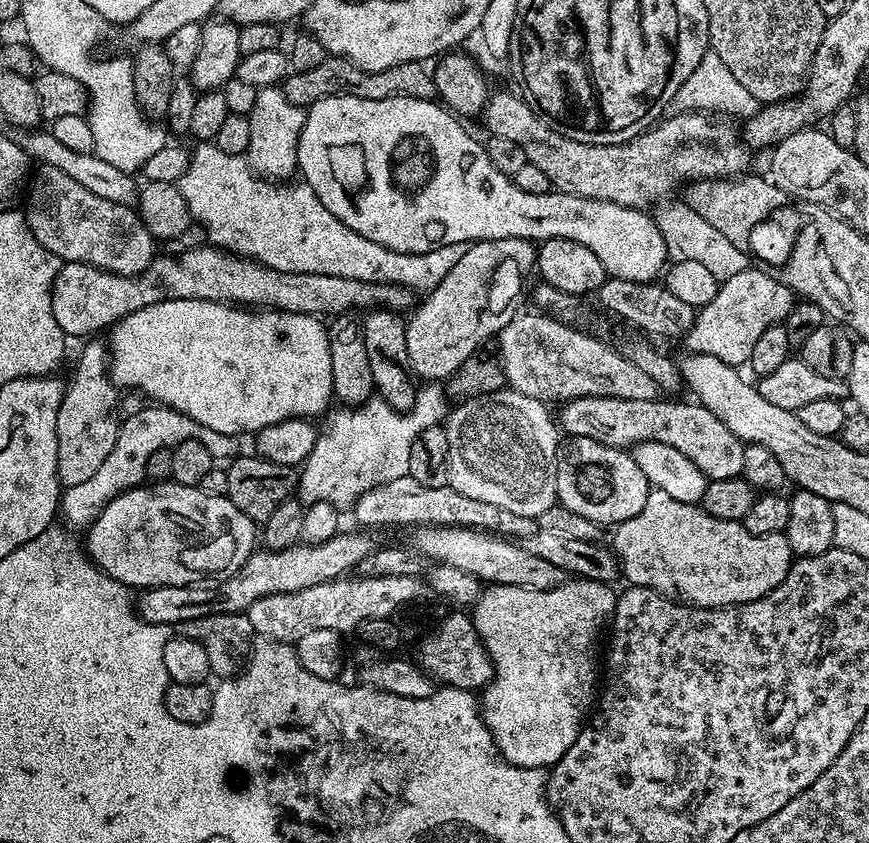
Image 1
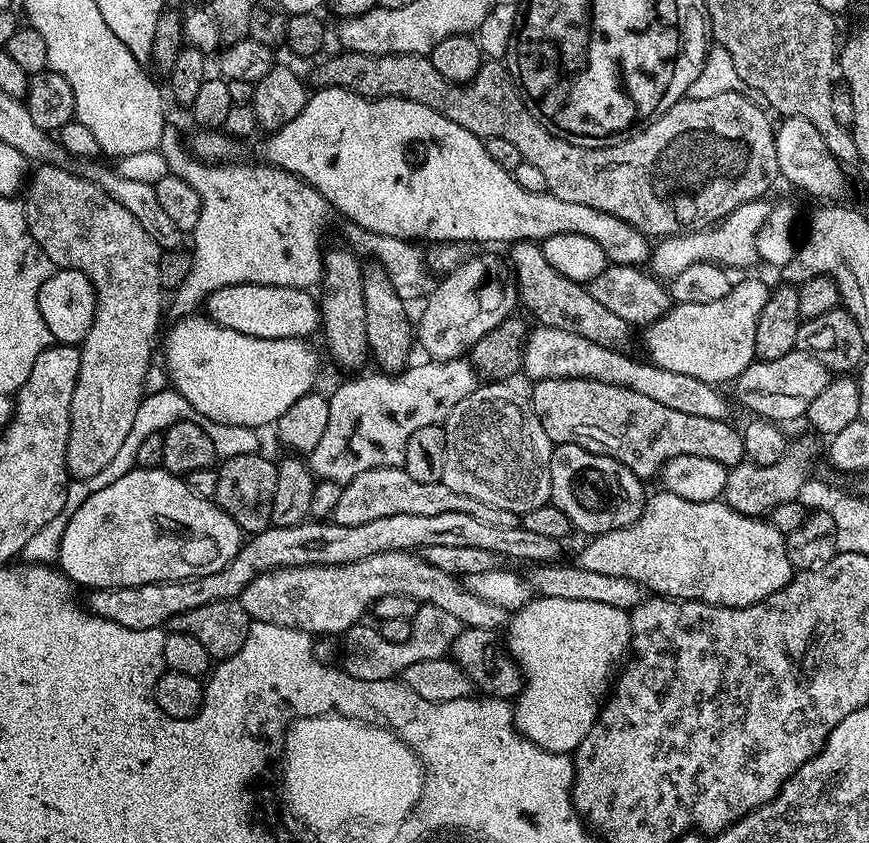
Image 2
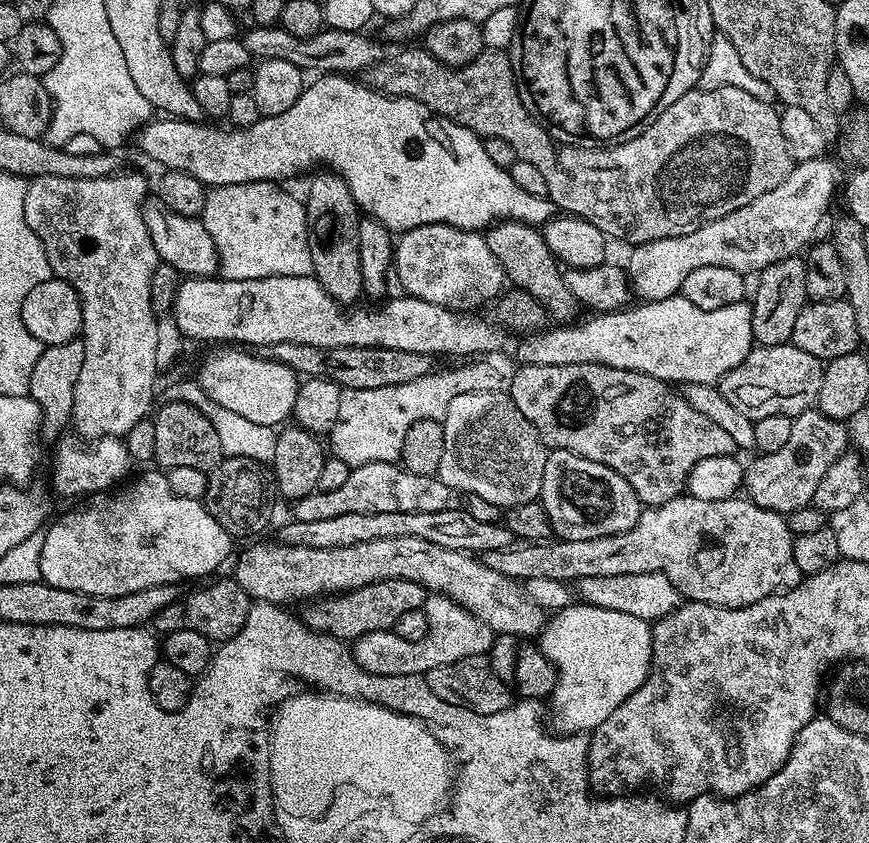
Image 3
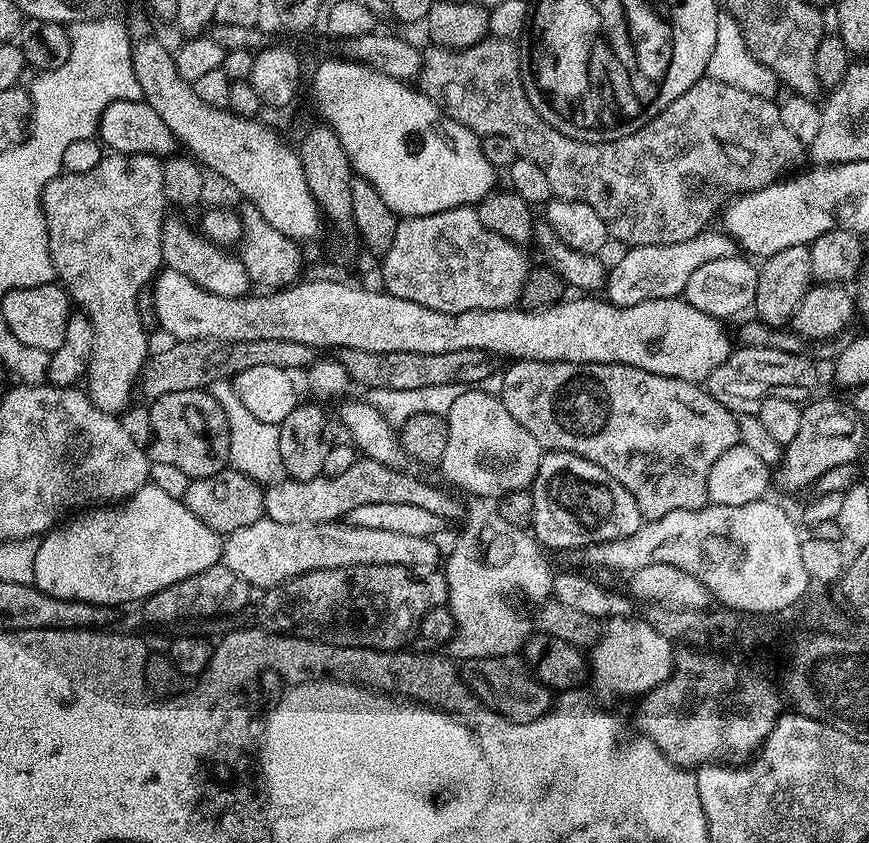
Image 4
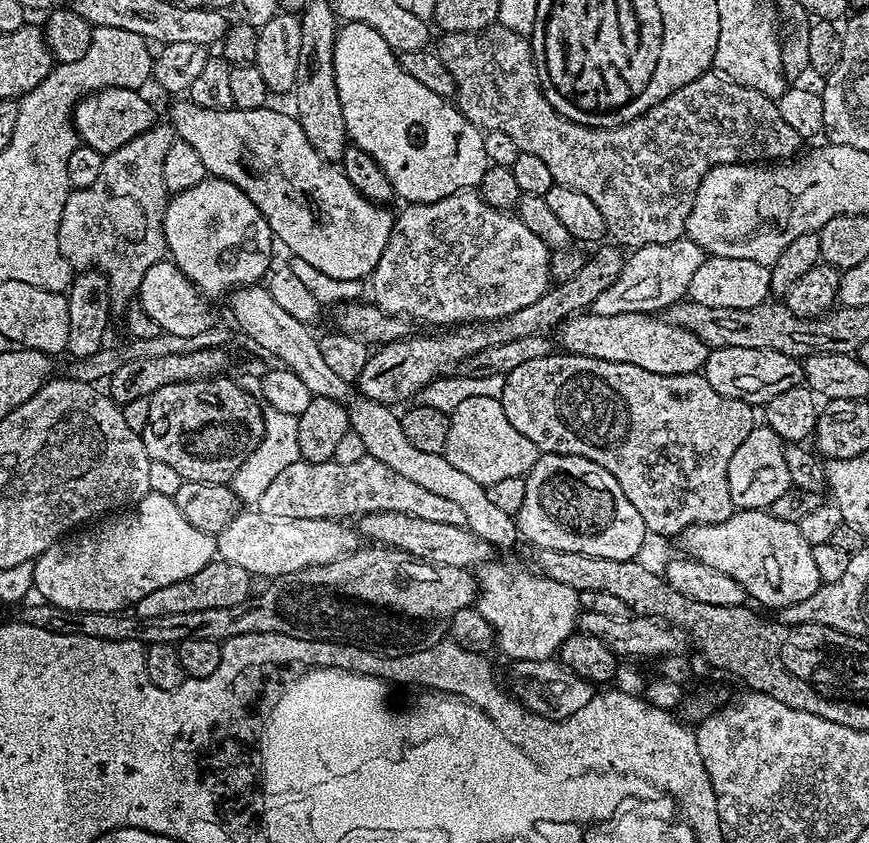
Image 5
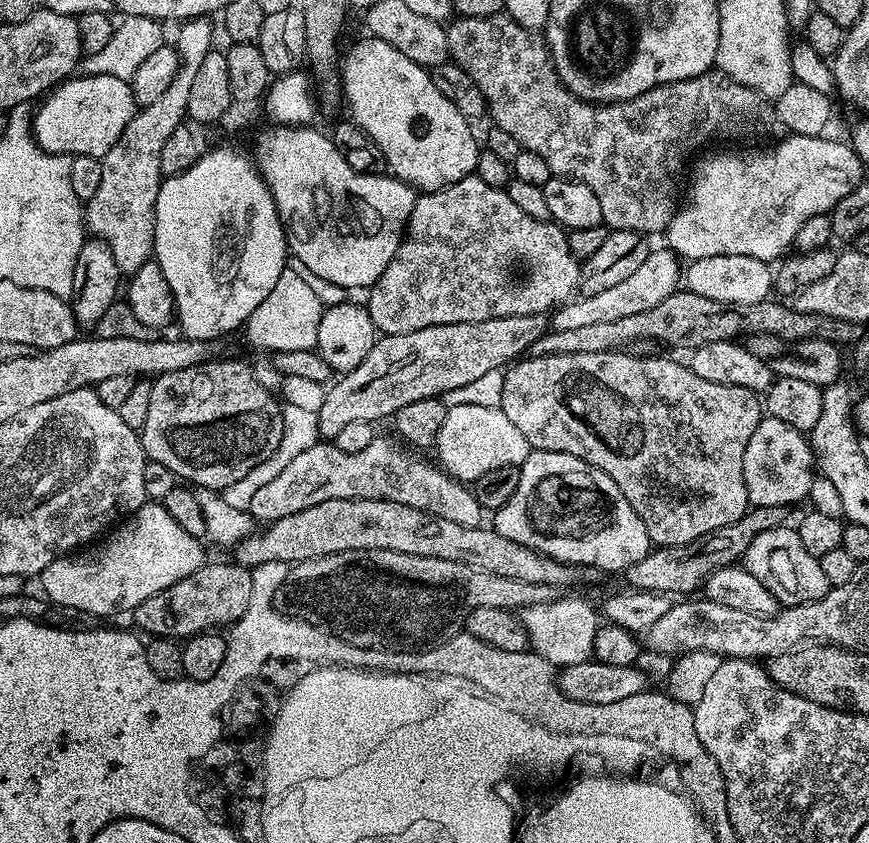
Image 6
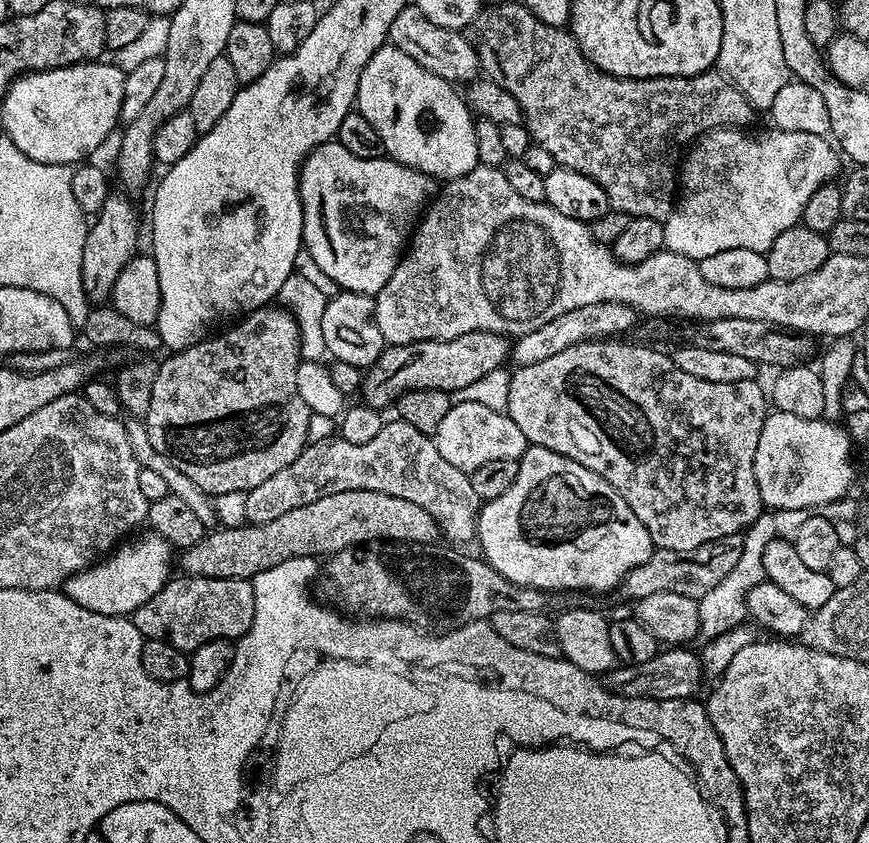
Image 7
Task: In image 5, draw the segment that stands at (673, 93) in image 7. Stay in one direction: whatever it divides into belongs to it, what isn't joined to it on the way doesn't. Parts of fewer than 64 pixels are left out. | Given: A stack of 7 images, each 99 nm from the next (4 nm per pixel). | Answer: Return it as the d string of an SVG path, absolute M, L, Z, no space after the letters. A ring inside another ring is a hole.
M495 23L481 32L446 32L439 38L441 39L440 45L435 45L434 51L437 56L440 56L441 62L445 64L450 74L453 75L453 80L456 83L454 103L460 109L460 113L475 128L479 128L484 132L502 130L502 134L510 134L510 139L515 142L521 152L538 154L538 158L542 158L542 162L546 162L546 166L550 166L553 184L570 186L570 190L578 190L579 193L586 194L586 198L590 198L590 202L594 202L594 206L598 206L598 211L602 213L602 218L606 218L608 236L611 239L616 239L617 241L613 241L617 245L623 246L628 250L635 250L642 246L665 244L666 242L674 242L681 239L685 235L687 220L690 218L691 208L694 206L699 184L702 182L703 176L711 168L717 167L719 164L788 162L801 151L799 148L800 144L802 144L802 137L783 120L776 101L766 98L766 94L758 94L758 90L750 90L746 86L738 86L738 82L728 80L715 70L702 73L694 82L690 82L686 86L674 90L674 94L670 94L665 100L658 102L650 110L646 110L646 114L642 114L622 126L618 126L617 128L587 128L586 126L575 124L566 118L562 118L554 110L554 106L550 106L550 102L546 102L544 91L540 88L540 76L536 73L536 59L532 57L532 46L529 37L514 34L512 30L506 30L506 26Z

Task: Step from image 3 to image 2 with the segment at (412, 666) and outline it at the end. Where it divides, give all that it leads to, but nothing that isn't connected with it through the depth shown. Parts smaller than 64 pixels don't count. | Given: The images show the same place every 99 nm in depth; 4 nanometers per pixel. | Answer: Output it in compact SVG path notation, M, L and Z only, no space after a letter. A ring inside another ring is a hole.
M422 604L417 607L411 618L412 629L406 642L386 642L379 627L359 622L343 633L344 661L342 667L354 678L362 678L366 682L391 680L399 677L406 666L414 666L414 662L430 662L430 658L444 658L449 655L462 630L458 618L454 614L446 614L442 606Z

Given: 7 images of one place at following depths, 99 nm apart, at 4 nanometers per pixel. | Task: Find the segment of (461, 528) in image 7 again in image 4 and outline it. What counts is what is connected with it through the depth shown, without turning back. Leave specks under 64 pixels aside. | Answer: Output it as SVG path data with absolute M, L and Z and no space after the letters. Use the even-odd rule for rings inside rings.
M358 458L354 466L350 466L350 470L337 476L321 474L312 480L284 478L284 481L281 479L273 483L265 491L264 515L280 523L328 524L332 521L343 521L350 510L355 510L358 506L367 506L370 502L402 502L419 506L438 514L445 522L452 522L459 516L461 519L465 515L465 505L459 504L450 493L408 475L407 471L399 472L390 466L382 466L382 462Z

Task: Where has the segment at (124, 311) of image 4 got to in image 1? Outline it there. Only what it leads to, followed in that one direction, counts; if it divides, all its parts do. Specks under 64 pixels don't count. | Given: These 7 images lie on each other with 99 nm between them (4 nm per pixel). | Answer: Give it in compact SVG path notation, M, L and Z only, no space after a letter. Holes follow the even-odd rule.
M49 164L43 165L39 171L40 173L31 181L30 191L27 193L29 196L26 215L34 238L38 238L38 242L42 242L42 246L46 246L46 250L50 250L55 256L60 257L61 261L93 264L95 268L104 268L119 276L139 276L152 265L158 252L156 249L158 244L148 233L148 228L140 219L135 207L110 202L106 198L98 198L98 194L86 190L86 186L74 182L74 178L70 178L70 174ZM92 338L80 352L80 361L72 372L72 381L67 381L64 397L58 410L58 478L64 488L77 486L80 482L89 481L98 471L106 456L112 451L117 438L118 420L112 417L116 408L117 385L113 384L110 375L110 352L100 338Z

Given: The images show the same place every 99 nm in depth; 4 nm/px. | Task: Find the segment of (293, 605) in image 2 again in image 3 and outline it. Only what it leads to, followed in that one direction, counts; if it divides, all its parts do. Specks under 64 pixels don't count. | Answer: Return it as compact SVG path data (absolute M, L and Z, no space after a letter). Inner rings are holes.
M380 538L371 542L355 543L353 546L304 547L296 544L266 544L260 542L246 549L236 562L234 578L246 590L253 601L269 601L271 604L292 606L294 602L305 603L311 599L319 599L326 595L352 591L374 581L392 580L394 577L418 582L425 590L432 594L449 596L458 602L466 611L474 614L486 626L492 628L493 633L502 636L522 636L525 638L539 637L546 627L546 613L528 597L521 581L506 578L506 574L498 574L498 570L490 570L483 559L475 555L450 550L446 546L434 546L434 542L425 542L422 538Z

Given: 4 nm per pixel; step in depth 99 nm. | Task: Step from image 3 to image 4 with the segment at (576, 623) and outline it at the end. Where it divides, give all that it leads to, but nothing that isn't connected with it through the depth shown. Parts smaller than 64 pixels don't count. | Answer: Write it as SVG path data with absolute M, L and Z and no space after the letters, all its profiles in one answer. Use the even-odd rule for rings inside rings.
M643 618L616 619L609 619L603 625L600 639L591 649L590 684L596 687L597 694L604 700L616 700L619 696L639 698L670 678L672 666L676 662L674 644L658 634L658 630L654 630L654 626L650 626Z

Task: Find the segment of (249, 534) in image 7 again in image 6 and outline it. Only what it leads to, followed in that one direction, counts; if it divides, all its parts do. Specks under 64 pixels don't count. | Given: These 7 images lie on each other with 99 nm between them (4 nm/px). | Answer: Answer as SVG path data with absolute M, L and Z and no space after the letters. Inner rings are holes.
M331 500L318 502L318 506L306 506L306 510L298 510L298 514L286 514L282 518L271 521L267 526L253 531L234 548L235 563L249 570L262 568L265 564L297 564L299 560L318 558L326 554L338 554L346 550L398 550L402 554L418 554L426 558L446 558L450 562L462 562L466 566L474 566L478 570L486 570L490 574L498 574L502 578L518 578L518 582L534 582L538 585L554 586L558 590L566 584L596 584L602 579L599 568L587 568L581 564L567 564L561 560L550 558L530 546L522 546L518 542L510 542L510 538L502 538L491 526L458 526L458 522L450 522L450 518L442 518L430 514L426 510L418 510L414 506L402 506L402 502L389 500Z

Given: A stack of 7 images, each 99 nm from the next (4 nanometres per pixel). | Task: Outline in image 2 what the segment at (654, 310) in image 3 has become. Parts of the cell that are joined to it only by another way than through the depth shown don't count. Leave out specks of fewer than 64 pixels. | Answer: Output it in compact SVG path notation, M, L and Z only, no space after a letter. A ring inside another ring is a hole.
M737 279L730 294L726 294L726 298L718 298L718 302L676 304L668 309L665 316L643 329L644 348L648 351L647 359L662 370L688 374L715 386L723 386L727 380L728 383L735 381L736 377L741 376L757 359L754 330L758 330L758 314L762 314L762 306L766 306L769 291L769 285L764 285L760 280Z

